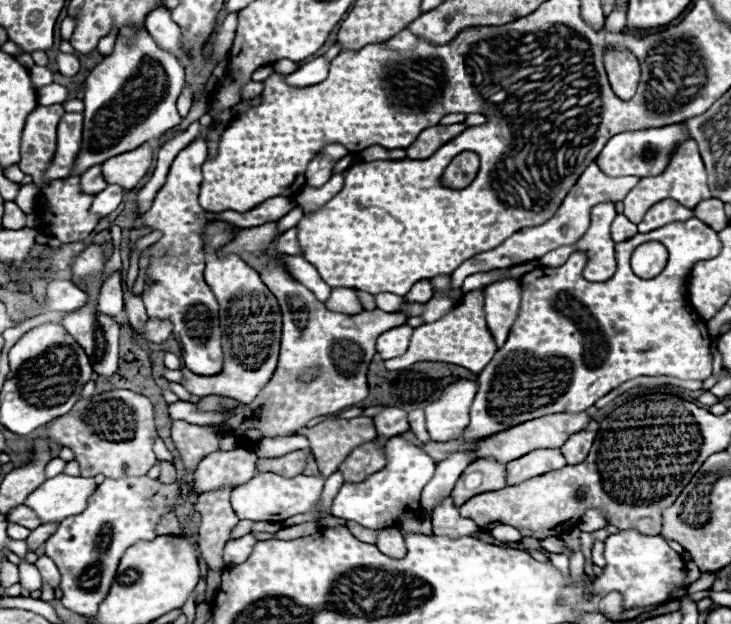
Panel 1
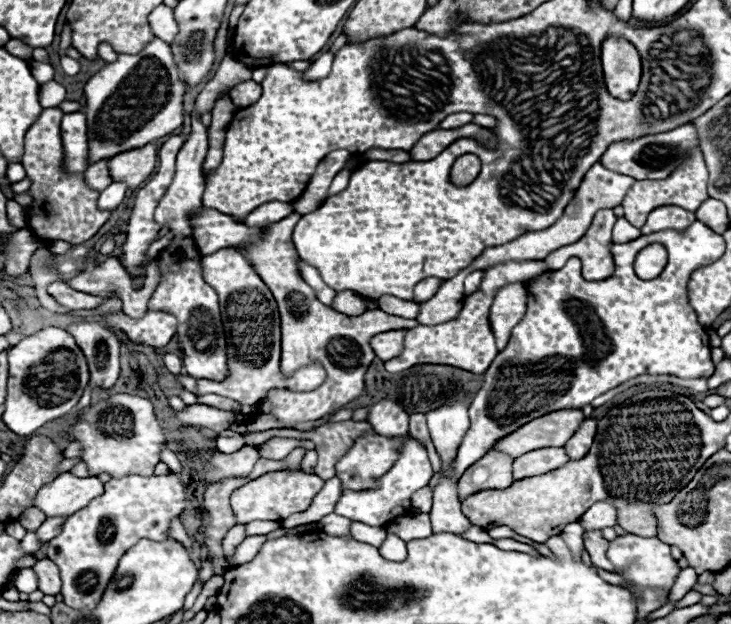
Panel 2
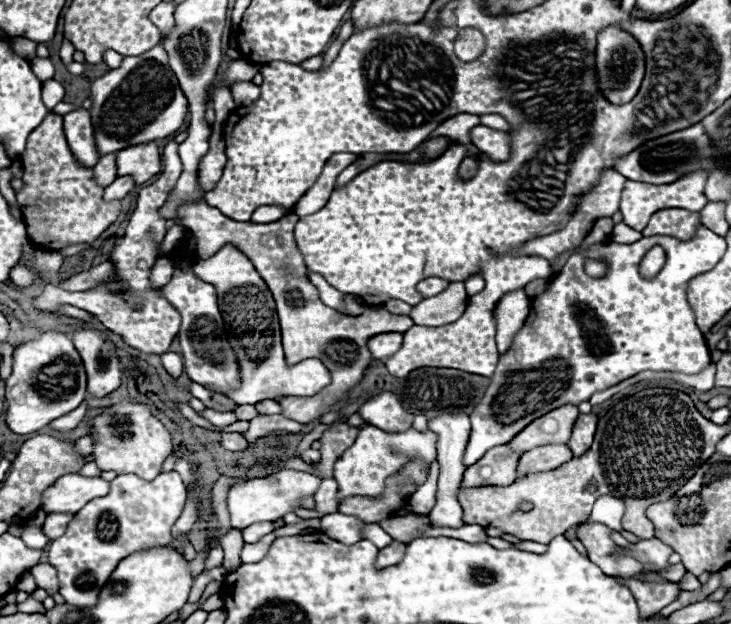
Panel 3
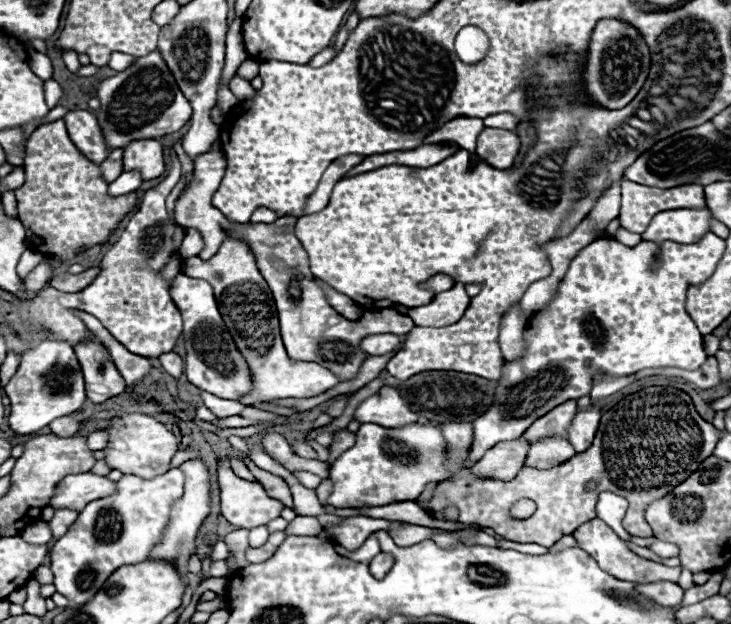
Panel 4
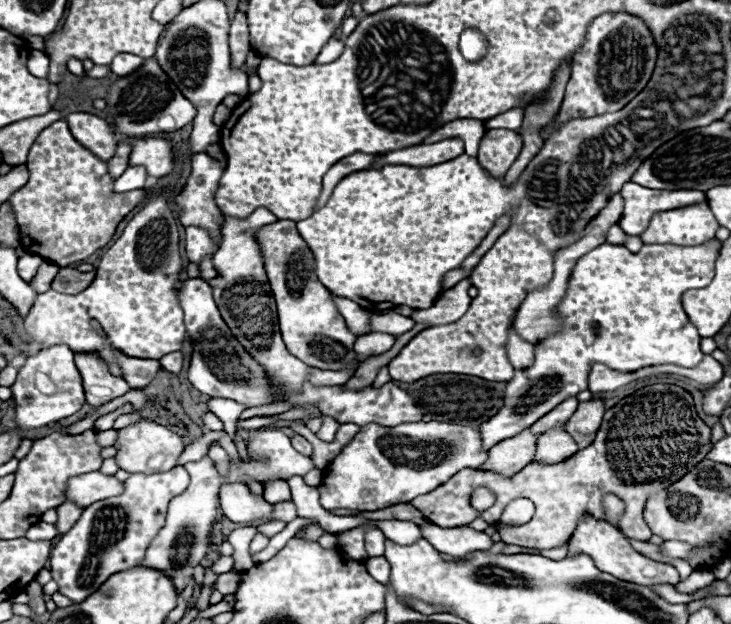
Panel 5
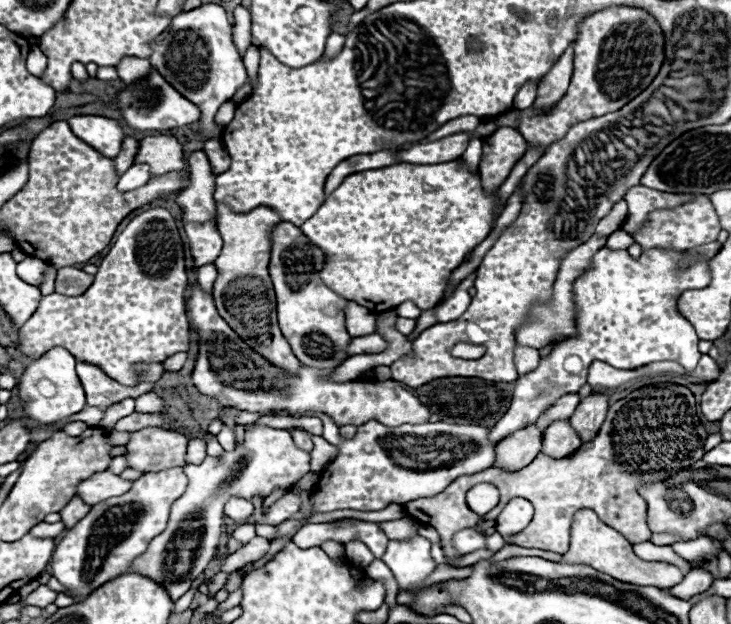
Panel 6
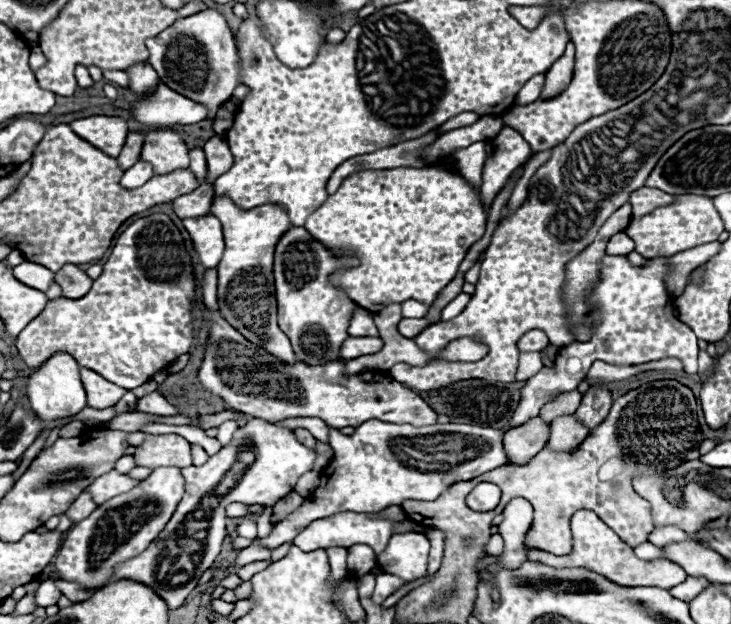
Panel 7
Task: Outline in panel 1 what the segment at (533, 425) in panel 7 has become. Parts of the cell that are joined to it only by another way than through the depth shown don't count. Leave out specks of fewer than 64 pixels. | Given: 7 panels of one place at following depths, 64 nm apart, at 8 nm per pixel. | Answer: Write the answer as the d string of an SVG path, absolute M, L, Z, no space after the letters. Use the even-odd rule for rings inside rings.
M476 460L458 478L452 490L452 502L456 508L460 508L472 496L482 494L482 492L500 490L504 486L506 486L506 466L504 464L498 464L494 460Z

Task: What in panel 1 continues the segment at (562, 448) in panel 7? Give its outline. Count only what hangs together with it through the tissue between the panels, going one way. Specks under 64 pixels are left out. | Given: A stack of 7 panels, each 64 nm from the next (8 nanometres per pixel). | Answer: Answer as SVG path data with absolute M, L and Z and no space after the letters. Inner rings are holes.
M544 448L528 452L518 460L506 464L506 486L520 484L532 476L540 476L566 466L566 460L558 448Z

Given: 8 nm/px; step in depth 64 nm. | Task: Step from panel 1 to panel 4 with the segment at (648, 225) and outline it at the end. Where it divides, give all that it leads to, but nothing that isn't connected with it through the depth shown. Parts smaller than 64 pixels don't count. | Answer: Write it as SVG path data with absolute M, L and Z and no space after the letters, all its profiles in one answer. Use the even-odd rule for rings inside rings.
M678 208L678 210L658 212L652 218L646 232L642 234L642 238L644 240L654 240L658 244L660 244L660 240L674 240L674 242L680 242L680 244L694 244L708 230L710 230L708 208L702 208L702 210Z

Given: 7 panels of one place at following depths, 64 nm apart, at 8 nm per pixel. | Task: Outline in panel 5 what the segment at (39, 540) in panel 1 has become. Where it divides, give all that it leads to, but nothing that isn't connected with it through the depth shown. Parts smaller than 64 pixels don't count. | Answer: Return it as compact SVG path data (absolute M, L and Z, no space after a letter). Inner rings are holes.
M64 502L62 506L58 506L58 520L56 520L56 530L60 532L68 532L72 528L72 524L78 520L78 516L82 514L82 508L78 508L72 502Z

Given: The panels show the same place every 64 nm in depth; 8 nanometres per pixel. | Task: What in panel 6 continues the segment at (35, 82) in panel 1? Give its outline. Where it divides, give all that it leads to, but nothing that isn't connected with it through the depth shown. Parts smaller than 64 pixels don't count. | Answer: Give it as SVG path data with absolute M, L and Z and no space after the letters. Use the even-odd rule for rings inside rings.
M32 48L28 54L28 72L34 76L42 76L42 72L46 70L46 56L42 54L40 48Z

